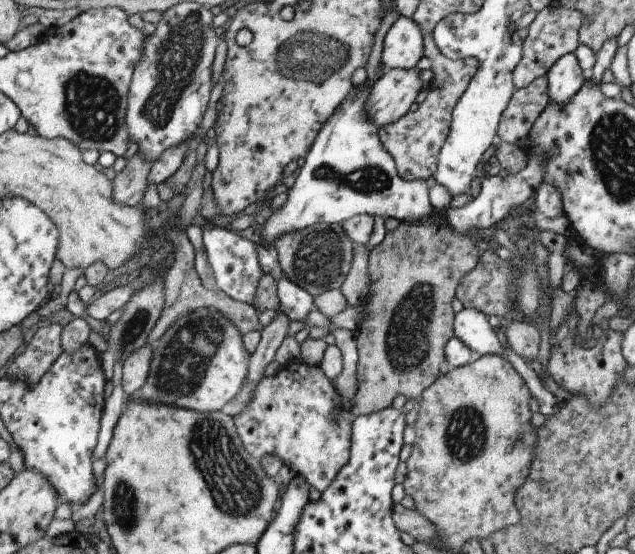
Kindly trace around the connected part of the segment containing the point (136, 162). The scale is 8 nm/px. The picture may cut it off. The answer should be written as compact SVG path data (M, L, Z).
M137 151L126 162L126 167L114 178L114 201L124 205L141 204L147 190L148 176L153 161L146 161Z

